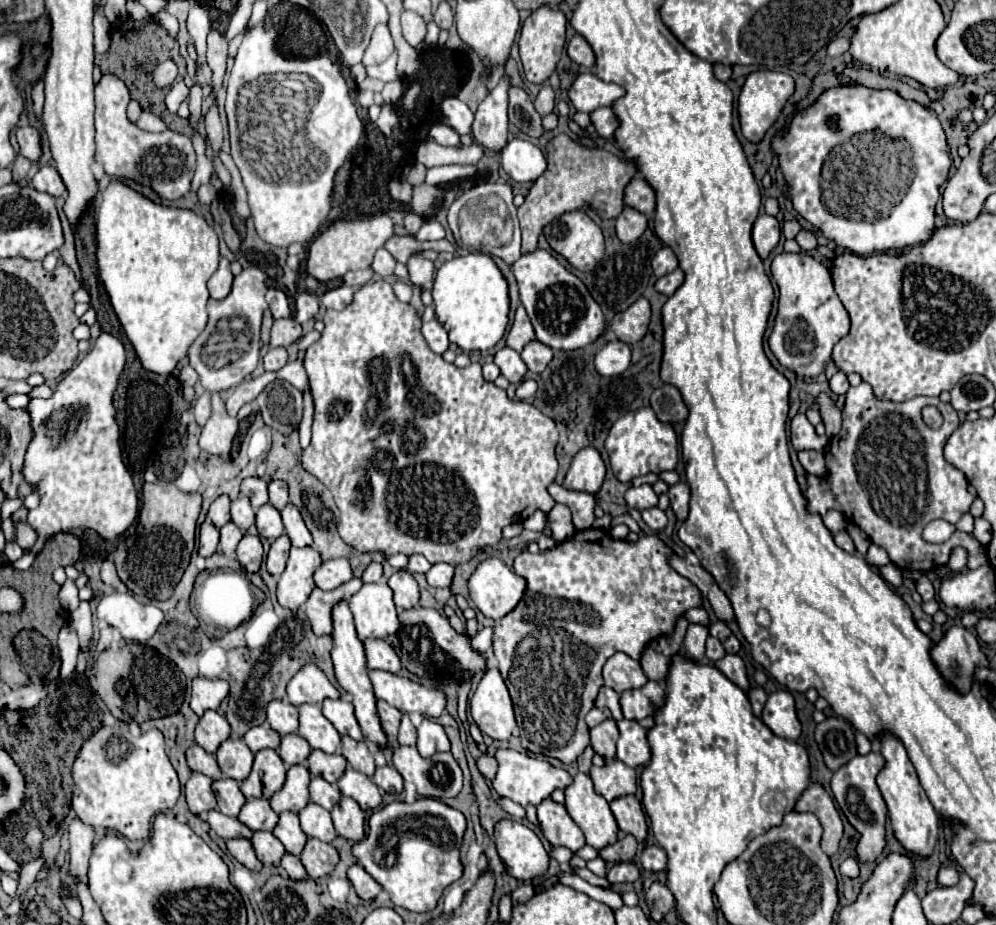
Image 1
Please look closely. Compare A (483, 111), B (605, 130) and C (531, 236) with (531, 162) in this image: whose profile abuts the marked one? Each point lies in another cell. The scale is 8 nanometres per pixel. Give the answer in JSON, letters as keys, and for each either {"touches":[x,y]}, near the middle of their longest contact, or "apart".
{"A":{"touches":[504,146]},"B":"apart","C":{"touches":[542,172]}}

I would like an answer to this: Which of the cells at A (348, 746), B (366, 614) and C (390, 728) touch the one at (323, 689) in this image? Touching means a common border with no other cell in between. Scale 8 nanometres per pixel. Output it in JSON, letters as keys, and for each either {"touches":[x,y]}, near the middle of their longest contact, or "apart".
{"A":"apart","B":"apart","C":"apart"}

